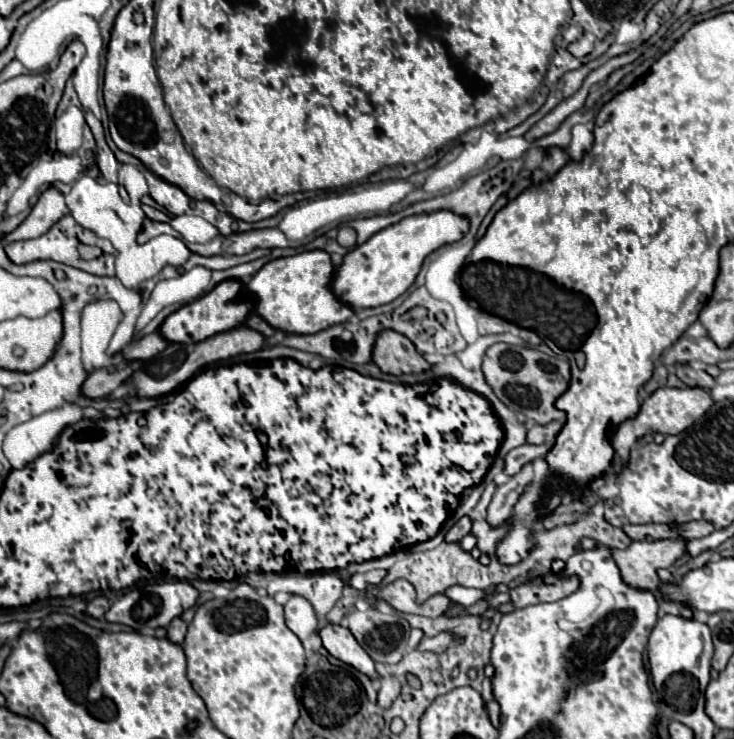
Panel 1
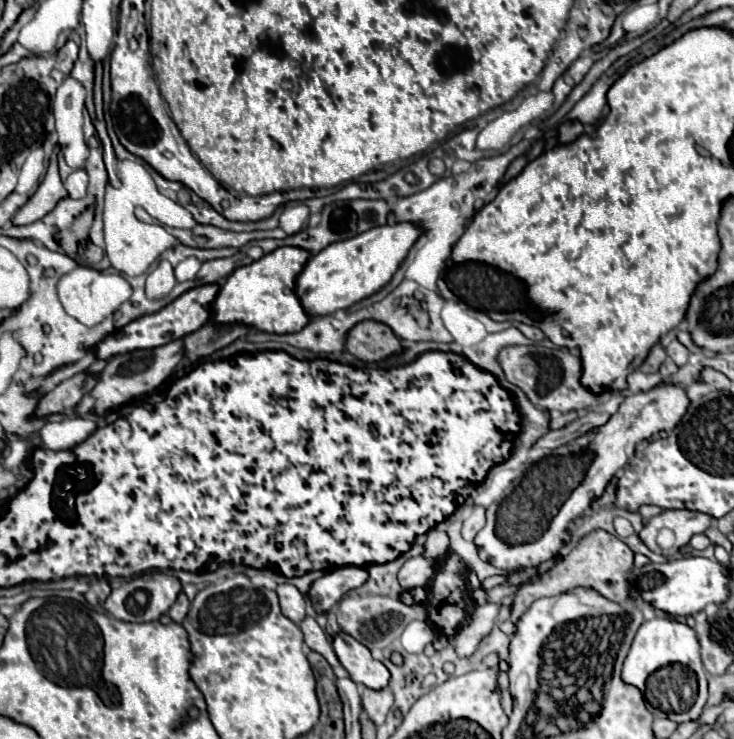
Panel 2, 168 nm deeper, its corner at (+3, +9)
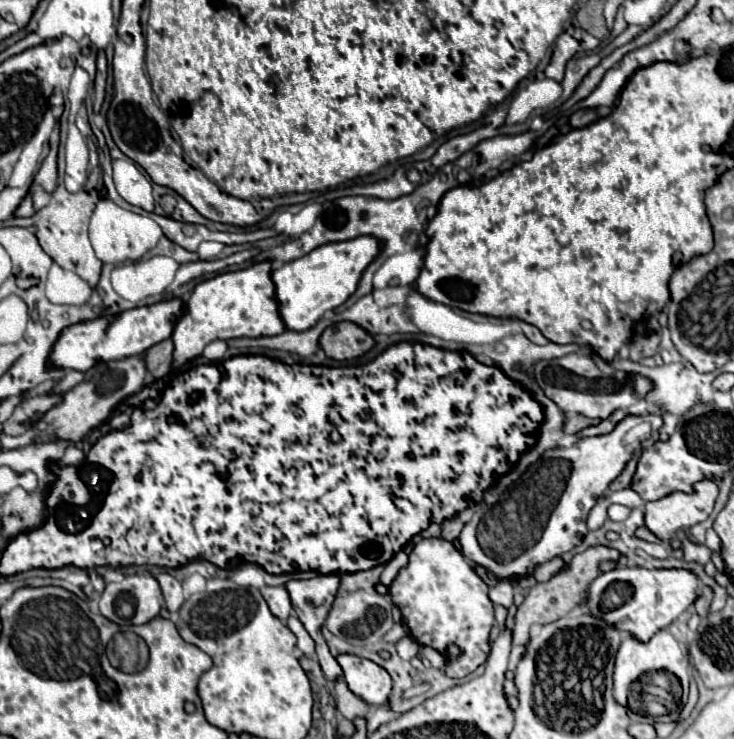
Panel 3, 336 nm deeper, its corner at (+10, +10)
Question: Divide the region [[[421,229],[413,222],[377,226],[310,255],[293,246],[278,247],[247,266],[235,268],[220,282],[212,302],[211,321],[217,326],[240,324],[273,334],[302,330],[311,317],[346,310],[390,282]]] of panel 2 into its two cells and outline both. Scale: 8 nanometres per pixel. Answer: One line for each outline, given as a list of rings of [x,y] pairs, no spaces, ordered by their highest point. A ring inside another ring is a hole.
[[[413,222],[382,225],[366,230],[356,237],[334,242],[332,245],[326,246],[320,253],[311,255],[304,265],[304,269],[296,278],[295,290],[296,297],[300,300],[300,305],[304,308],[307,316],[324,316],[332,314],[336,310],[346,310],[353,304],[357,304],[380,291],[383,286],[390,282],[420,234],[420,227]]]
[[[293,246],[278,247],[247,266],[235,268],[220,282],[212,302],[211,321],[217,326],[240,324],[273,334],[292,334],[302,330],[311,316],[307,316],[296,297],[296,278],[311,255]]]

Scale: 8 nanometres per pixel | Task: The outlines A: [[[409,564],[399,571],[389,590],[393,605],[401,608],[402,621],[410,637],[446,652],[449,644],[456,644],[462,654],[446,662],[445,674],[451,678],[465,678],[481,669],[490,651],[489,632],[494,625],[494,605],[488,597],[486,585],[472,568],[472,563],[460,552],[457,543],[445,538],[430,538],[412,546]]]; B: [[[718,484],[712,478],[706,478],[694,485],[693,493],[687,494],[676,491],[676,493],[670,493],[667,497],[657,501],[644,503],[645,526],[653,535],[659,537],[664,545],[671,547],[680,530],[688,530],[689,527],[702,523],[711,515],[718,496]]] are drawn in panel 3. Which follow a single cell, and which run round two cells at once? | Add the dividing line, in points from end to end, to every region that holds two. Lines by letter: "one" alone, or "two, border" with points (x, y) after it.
A: one
B: one

